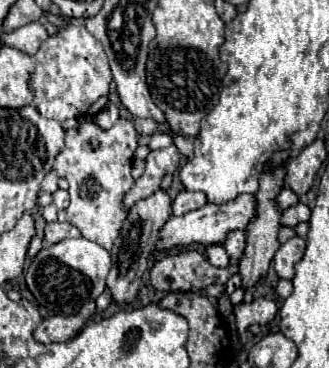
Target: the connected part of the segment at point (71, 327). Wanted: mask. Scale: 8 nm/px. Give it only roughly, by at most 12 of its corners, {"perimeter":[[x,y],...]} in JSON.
{"perimeter":[[95,301],[77,314],[45,318],[35,328],[41,344],[73,340],[95,314]]}

